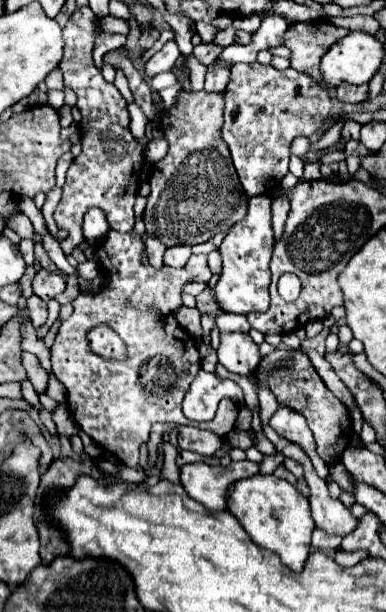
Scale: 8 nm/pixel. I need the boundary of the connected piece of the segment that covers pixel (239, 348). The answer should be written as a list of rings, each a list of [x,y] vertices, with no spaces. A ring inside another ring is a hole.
[[[224,332],[220,334],[218,360],[224,368],[238,376],[252,376],[260,362],[258,344],[250,338],[250,334],[242,332]]]

